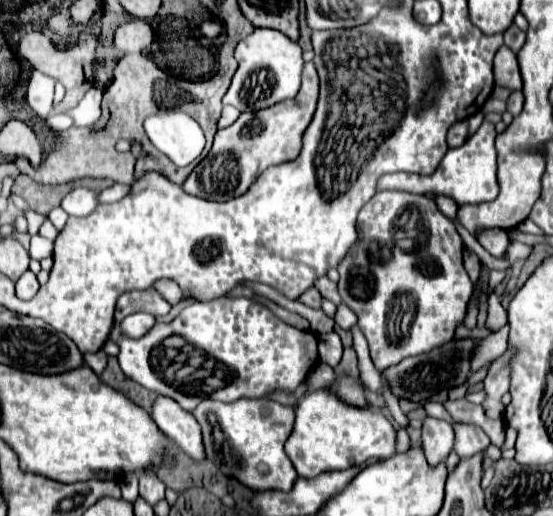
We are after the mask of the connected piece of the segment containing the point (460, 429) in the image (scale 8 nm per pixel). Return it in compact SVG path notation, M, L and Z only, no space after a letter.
M454 424L454 434L456 434L456 442L454 442L454 450L458 452L460 458L470 458L476 452L482 452L488 448L490 438L484 434L484 430L480 426L474 424Z

